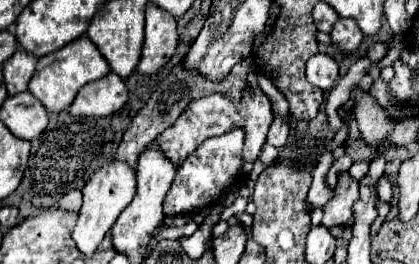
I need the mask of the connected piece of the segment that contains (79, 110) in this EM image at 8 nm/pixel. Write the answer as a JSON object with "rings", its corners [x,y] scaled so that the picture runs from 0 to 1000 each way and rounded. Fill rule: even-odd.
{"rings":[[[260,273],[251,295],[203,318],[203,333],[193,333],[184,371],[174,379],[165,424],[174,439],[251,447],[284,424],[298,402],[298,386],[303,386],[298,311],[274,273]]]}

